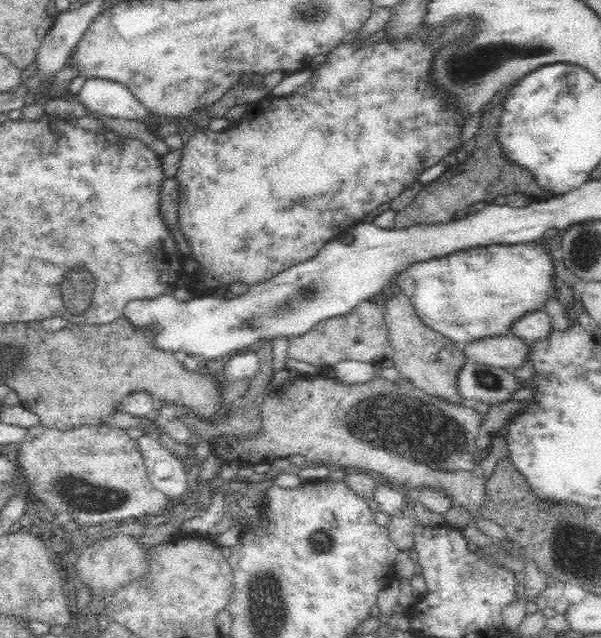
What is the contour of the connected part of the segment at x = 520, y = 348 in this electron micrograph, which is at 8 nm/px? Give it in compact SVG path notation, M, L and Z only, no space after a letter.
M496 335L461 346L467 360L492 367L522 367L529 361L528 343L516 336Z

